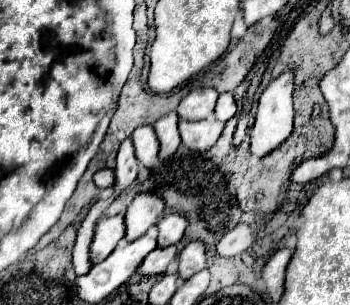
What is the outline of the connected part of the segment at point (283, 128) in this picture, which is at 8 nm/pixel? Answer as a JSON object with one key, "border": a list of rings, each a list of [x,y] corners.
{"border":[[[293,72],[273,78],[259,96],[255,124],[251,128],[251,154],[257,158],[275,150],[293,128]]]}

